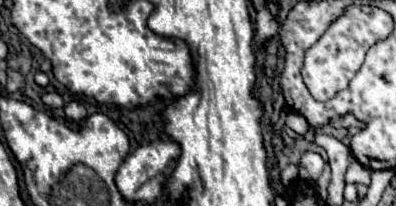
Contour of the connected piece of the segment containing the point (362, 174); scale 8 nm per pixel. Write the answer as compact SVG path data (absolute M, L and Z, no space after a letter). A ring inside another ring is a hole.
M353 160L347 168L347 174L345 174L345 180L347 182L355 182L355 184L364 184L369 186L371 183L371 170L359 166L357 160Z

